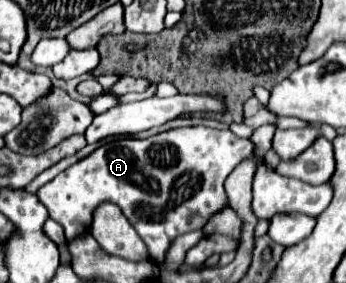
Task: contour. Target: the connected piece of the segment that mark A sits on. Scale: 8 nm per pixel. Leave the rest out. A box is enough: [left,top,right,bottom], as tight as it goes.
[37,126,255,266]

